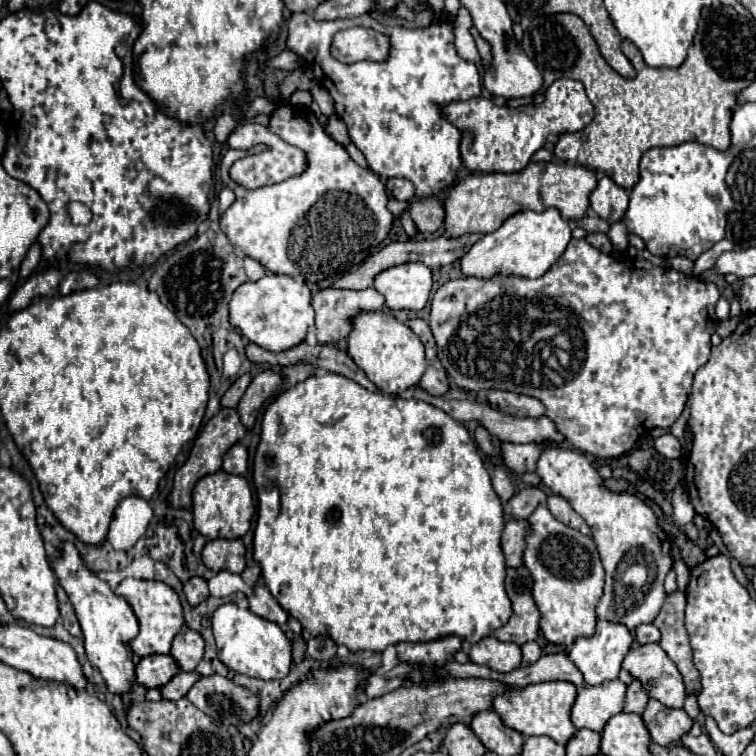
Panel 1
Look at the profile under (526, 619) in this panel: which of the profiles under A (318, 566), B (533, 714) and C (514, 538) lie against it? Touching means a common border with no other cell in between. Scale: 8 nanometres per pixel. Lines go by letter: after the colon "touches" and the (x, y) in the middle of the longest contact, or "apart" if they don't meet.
A: touches (509, 600)
B: apart
C: touches (514, 568)

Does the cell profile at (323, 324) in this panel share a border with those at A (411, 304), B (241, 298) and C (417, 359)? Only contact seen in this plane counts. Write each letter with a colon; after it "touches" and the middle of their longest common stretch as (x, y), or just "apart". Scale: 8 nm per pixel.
A: touches (379, 294)
B: touches (312, 308)
C: touches (355, 314)

